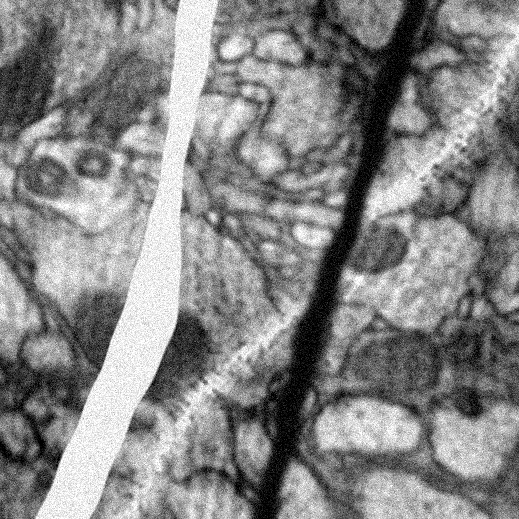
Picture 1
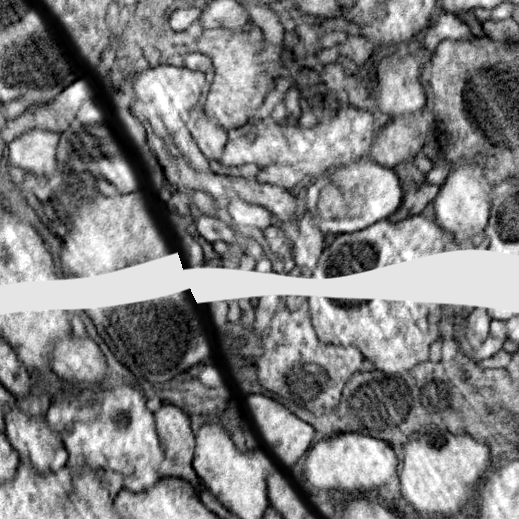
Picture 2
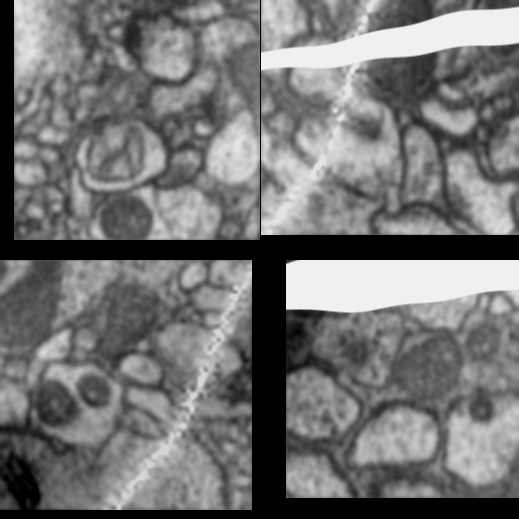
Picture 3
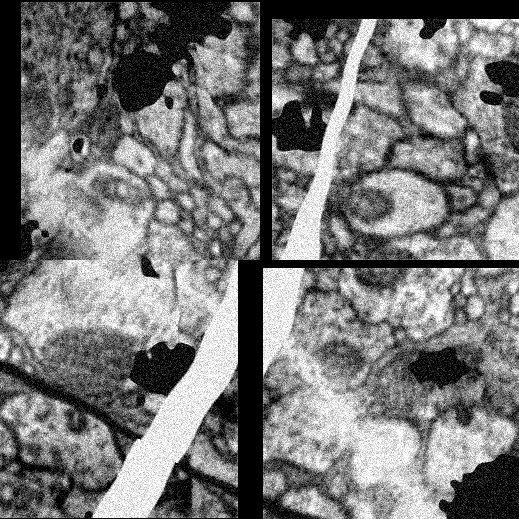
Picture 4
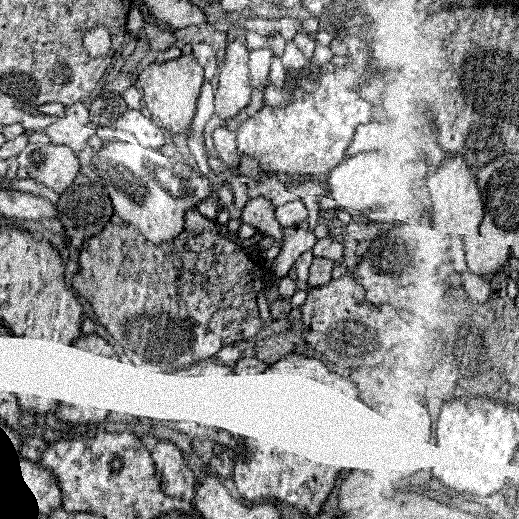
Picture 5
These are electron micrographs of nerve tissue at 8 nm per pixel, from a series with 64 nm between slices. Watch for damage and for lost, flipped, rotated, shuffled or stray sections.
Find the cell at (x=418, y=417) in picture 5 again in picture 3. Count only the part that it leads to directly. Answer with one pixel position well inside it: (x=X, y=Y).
(x=400, y=436)

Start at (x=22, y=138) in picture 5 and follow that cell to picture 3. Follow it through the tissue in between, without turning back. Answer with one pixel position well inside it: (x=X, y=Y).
(x=15, y=369)

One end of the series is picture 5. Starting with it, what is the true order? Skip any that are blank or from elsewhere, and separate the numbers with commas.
5, 4, 2, 1, 3

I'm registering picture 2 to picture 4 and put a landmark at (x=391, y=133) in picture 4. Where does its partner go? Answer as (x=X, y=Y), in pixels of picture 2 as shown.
(x=366, y=129)

